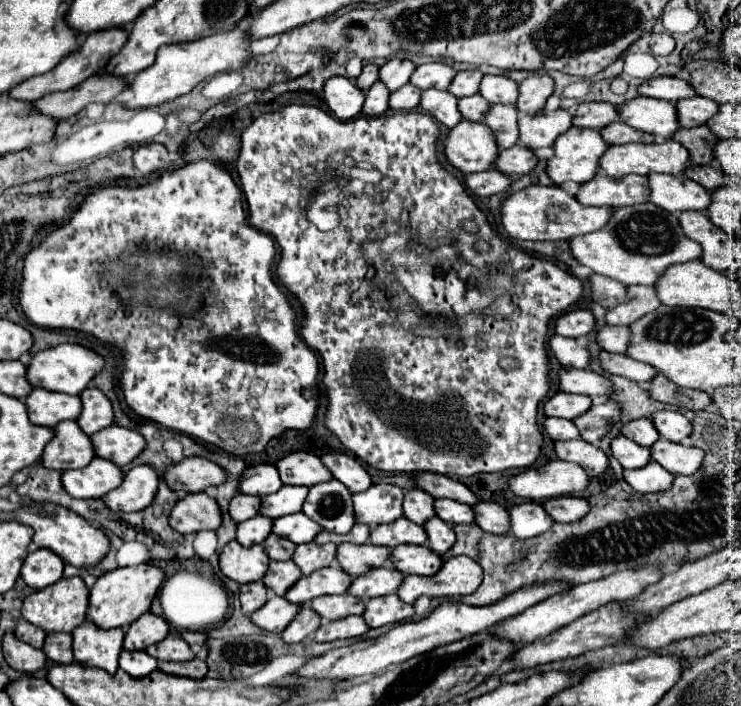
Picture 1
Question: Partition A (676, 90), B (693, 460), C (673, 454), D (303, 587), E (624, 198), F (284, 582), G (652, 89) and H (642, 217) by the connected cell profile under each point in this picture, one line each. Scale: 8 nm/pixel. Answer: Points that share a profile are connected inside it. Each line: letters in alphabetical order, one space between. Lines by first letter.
A G
B C
D
E
F
H

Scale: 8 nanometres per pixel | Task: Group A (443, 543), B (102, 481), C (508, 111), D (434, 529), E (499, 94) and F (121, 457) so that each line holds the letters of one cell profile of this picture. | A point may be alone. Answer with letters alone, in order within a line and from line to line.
A D
B
C
E
F

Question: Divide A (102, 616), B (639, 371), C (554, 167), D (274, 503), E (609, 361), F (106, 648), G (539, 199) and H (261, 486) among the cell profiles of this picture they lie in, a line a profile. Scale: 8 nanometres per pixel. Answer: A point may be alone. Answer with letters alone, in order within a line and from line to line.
A
B E
C
D
F
G
H

